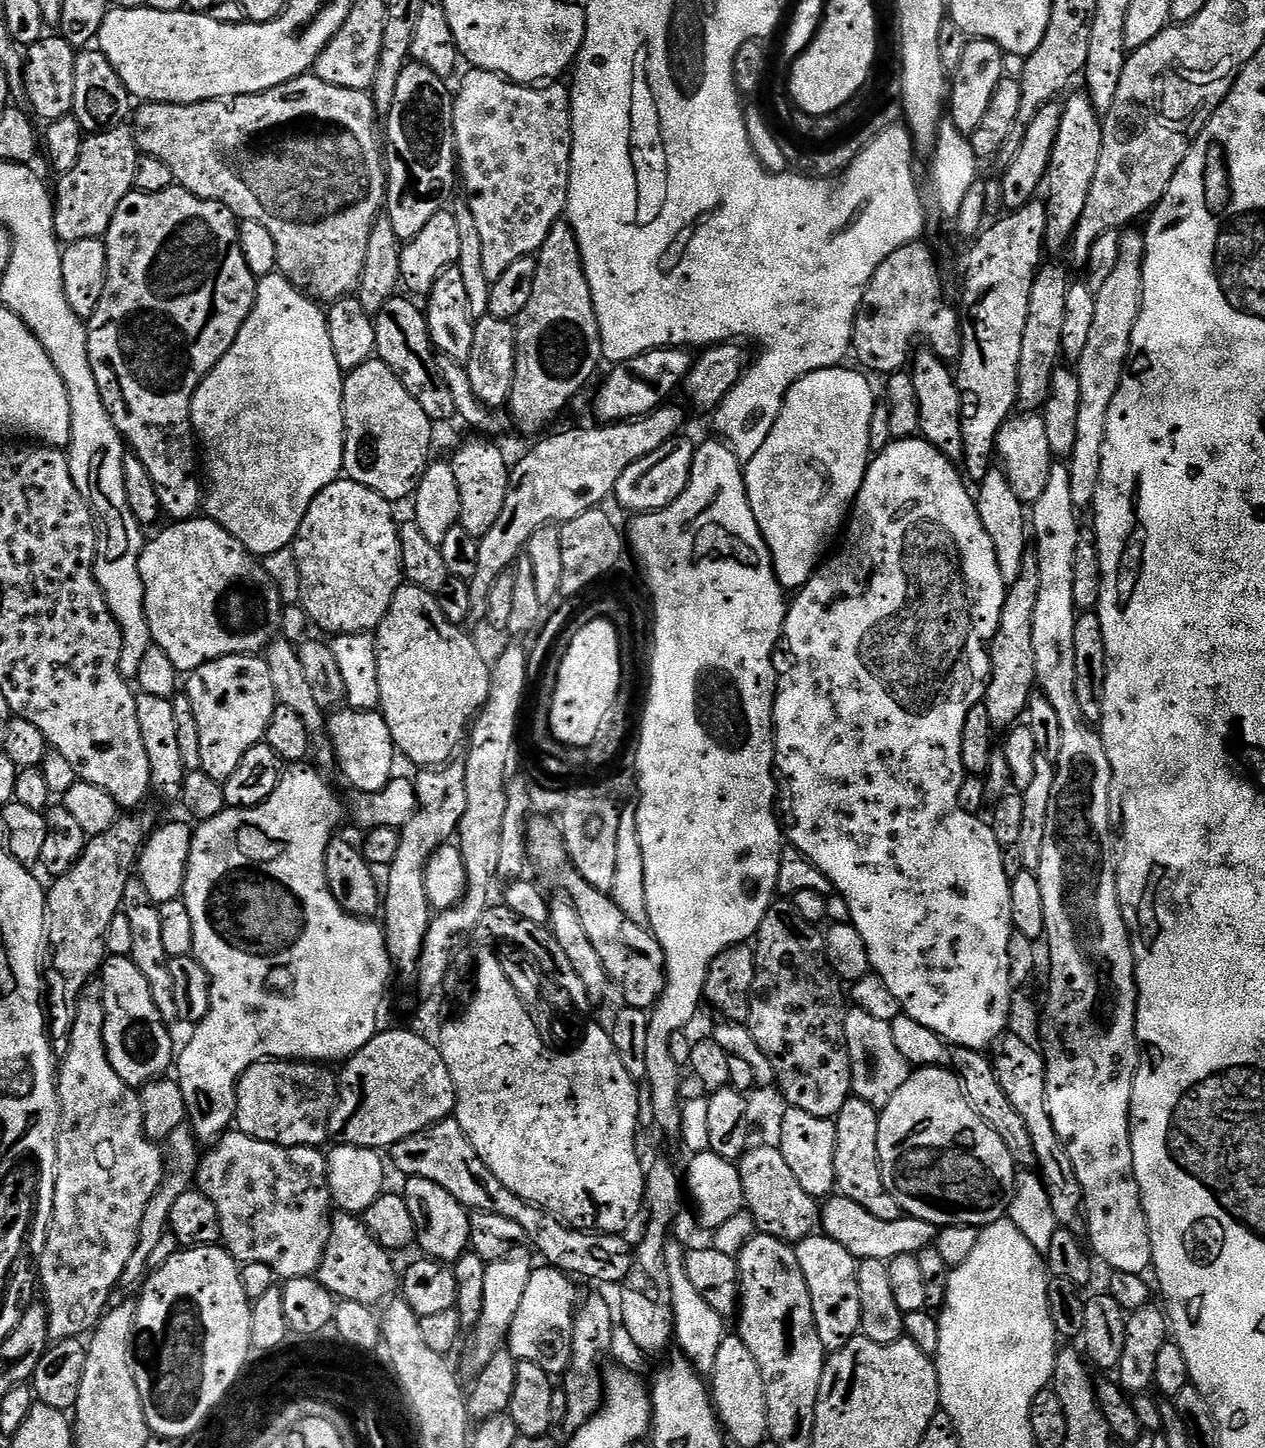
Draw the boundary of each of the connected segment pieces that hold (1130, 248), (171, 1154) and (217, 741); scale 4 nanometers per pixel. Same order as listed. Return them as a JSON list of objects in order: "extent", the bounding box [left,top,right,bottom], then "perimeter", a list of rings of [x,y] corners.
[{"extent":[1067,230,1144,510],"perimeter":[[[1137,230],[1120,232],[1118,262],[1101,288],[1095,289],[1094,324],[1090,329],[1090,338],[1082,350],[1079,363],[1074,371],[1082,386],[1082,402],[1078,406],[1078,434],[1074,441],[1074,450],[1067,457],[1070,474],[1070,498],[1074,498],[1077,510],[1091,509],[1102,470],[1102,446],[1106,438],[1106,418],[1110,402],[1124,376],[1128,363],[1130,338],[1134,334],[1134,322],[1138,322],[1140,299],[1142,298],[1142,266],[1144,265],[1144,233]]]},{"extent":[119,1122,202,1289],"perimeter":[[[186,1122],[182,1126],[177,1126],[174,1134],[168,1136],[166,1160],[170,1167],[167,1169],[164,1181],[158,1186],[154,1198],[150,1198],[150,1203],[146,1205],[146,1214],[142,1214],[142,1226],[138,1230],[138,1246],[134,1250],[134,1255],[130,1257],[130,1262],[126,1262],[126,1270],[122,1270],[122,1278],[119,1283],[121,1289],[132,1287],[135,1289],[145,1279],[146,1273],[149,1271],[148,1263],[151,1252],[158,1247],[158,1241],[162,1239],[162,1234],[166,1234],[170,1230],[168,1223],[174,1202],[178,1202],[181,1194],[186,1194],[193,1187],[198,1175],[201,1155],[202,1148],[196,1135],[192,1132],[191,1124]]]},{"extent":[186,654,278,781],"perimeter":[[[260,654],[223,656],[214,662],[198,666],[187,680],[186,695],[190,698],[190,706],[194,706],[194,718],[198,718],[198,743],[202,745],[200,771],[210,774],[210,778],[215,780],[226,781],[230,774],[234,774],[238,762],[242,762],[242,754],[246,754],[250,746],[263,741],[266,726],[270,726],[270,718],[274,718],[278,701],[274,694],[274,681],[270,678],[270,666]]]}]

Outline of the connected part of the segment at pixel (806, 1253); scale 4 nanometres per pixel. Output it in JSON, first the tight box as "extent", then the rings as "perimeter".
{"extent":[795,1234,862,1353],"perimeter":[[[813,1234],[799,1241],[795,1245],[795,1250],[798,1266],[802,1266],[802,1274],[810,1290],[814,1322],[818,1326],[818,1338],[822,1338],[822,1346],[829,1353],[845,1348],[860,1332],[862,1302],[858,1294],[856,1257],[850,1254],[850,1250],[846,1250],[846,1246],[838,1246],[834,1238],[823,1234]]]}

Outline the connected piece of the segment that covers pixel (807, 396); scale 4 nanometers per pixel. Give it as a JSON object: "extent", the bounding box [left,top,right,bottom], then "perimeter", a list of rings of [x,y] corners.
{"extent":[744,367,878,590],"perimeter":[[[848,367],[823,368],[814,374],[806,374],[801,380],[794,382],[794,386],[790,386],[790,390],[782,402],[782,410],[778,414],[770,434],[766,434],[766,442],[762,442],[762,447],[759,448],[758,454],[754,454],[754,458],[746,461],[746,467],[744,468],[744,485],[748,491],[750,510],[754,510],[754,518],[758,522],[758,530],[762,534],[762,538],[772,555],[772,565],[776,571],[776,577],[781,588],[785,590],[799,590],[804,587],[804,583],[809,578],[816,575],[816,569],[820,567],[825,559],[824,551],[831,546],[832,539],[836,535],[836,539],[841,535],[842,529],[849,519],[852,506],[856,503],[856,495],[862,486],[864,475],[870,463],[870,418],[874,418],[878,397],[872,393],[872,384],[867,380],[869,377],[855,367],[852,367],[853,369]]]}

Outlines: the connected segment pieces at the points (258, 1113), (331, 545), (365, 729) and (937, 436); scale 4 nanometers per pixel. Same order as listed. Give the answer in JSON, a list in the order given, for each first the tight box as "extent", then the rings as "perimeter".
[{"extent":[235,1058,338,1148],"perimeter":[[[275,1058],[251,1064],[236,1081],[235,1127],[250,1138],[277,1144],[283,1148],[320,1148],[324,1143],[329,1143],[328,1123],[336,1105],[338,1076],[328,1068],[331,1067],[320,1062]]]},{"extent":[290,478,402,636],"perimeter":[[[347,478],[326,486],[326,490],[319,492],[314,502],[310,502],[310,510],[306,510],[306,518],[302,518],[302,526],[298,526],[298,534],[290,549],[300,568],[299,603],[309,621],[327,634],[341,636],[372,632],[379,628],[386,610],[390,610],[390,602],[402,583],[400,529],[392,508],[393,501]]]},{"extent":[326,706,398,793],"perimeter":[[[347,706],[341,707],[327,717],[326,735],[335,763],[340,763],[341,774],[357,788],[357,793],[380,792],[394,779],[392,767],[398,761],[398,753],[390,738],[390,726],[386,726],[379,711],[359,712]]]},{"extent":[910,346,963,462],"perimeter":[[[924,346],[911,357],[910,371],[914,391],[918,393],[919,435],[930,441],[946,459],[953,462],[963,461],[962,417],[960,417],[962,402],[953,369],[931,348]]]}]

